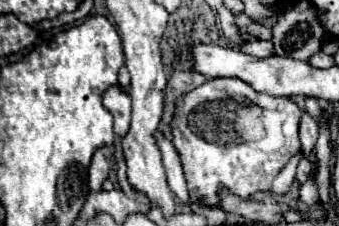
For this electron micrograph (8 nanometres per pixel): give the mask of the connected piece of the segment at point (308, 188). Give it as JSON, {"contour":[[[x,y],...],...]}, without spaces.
{"contour":[[[313,171],[313,175],[309,175],[309,179],[301,185],[301,199],[307,205],[313,205],[319,201],[319,193],[317,193],[317,171]]]}

